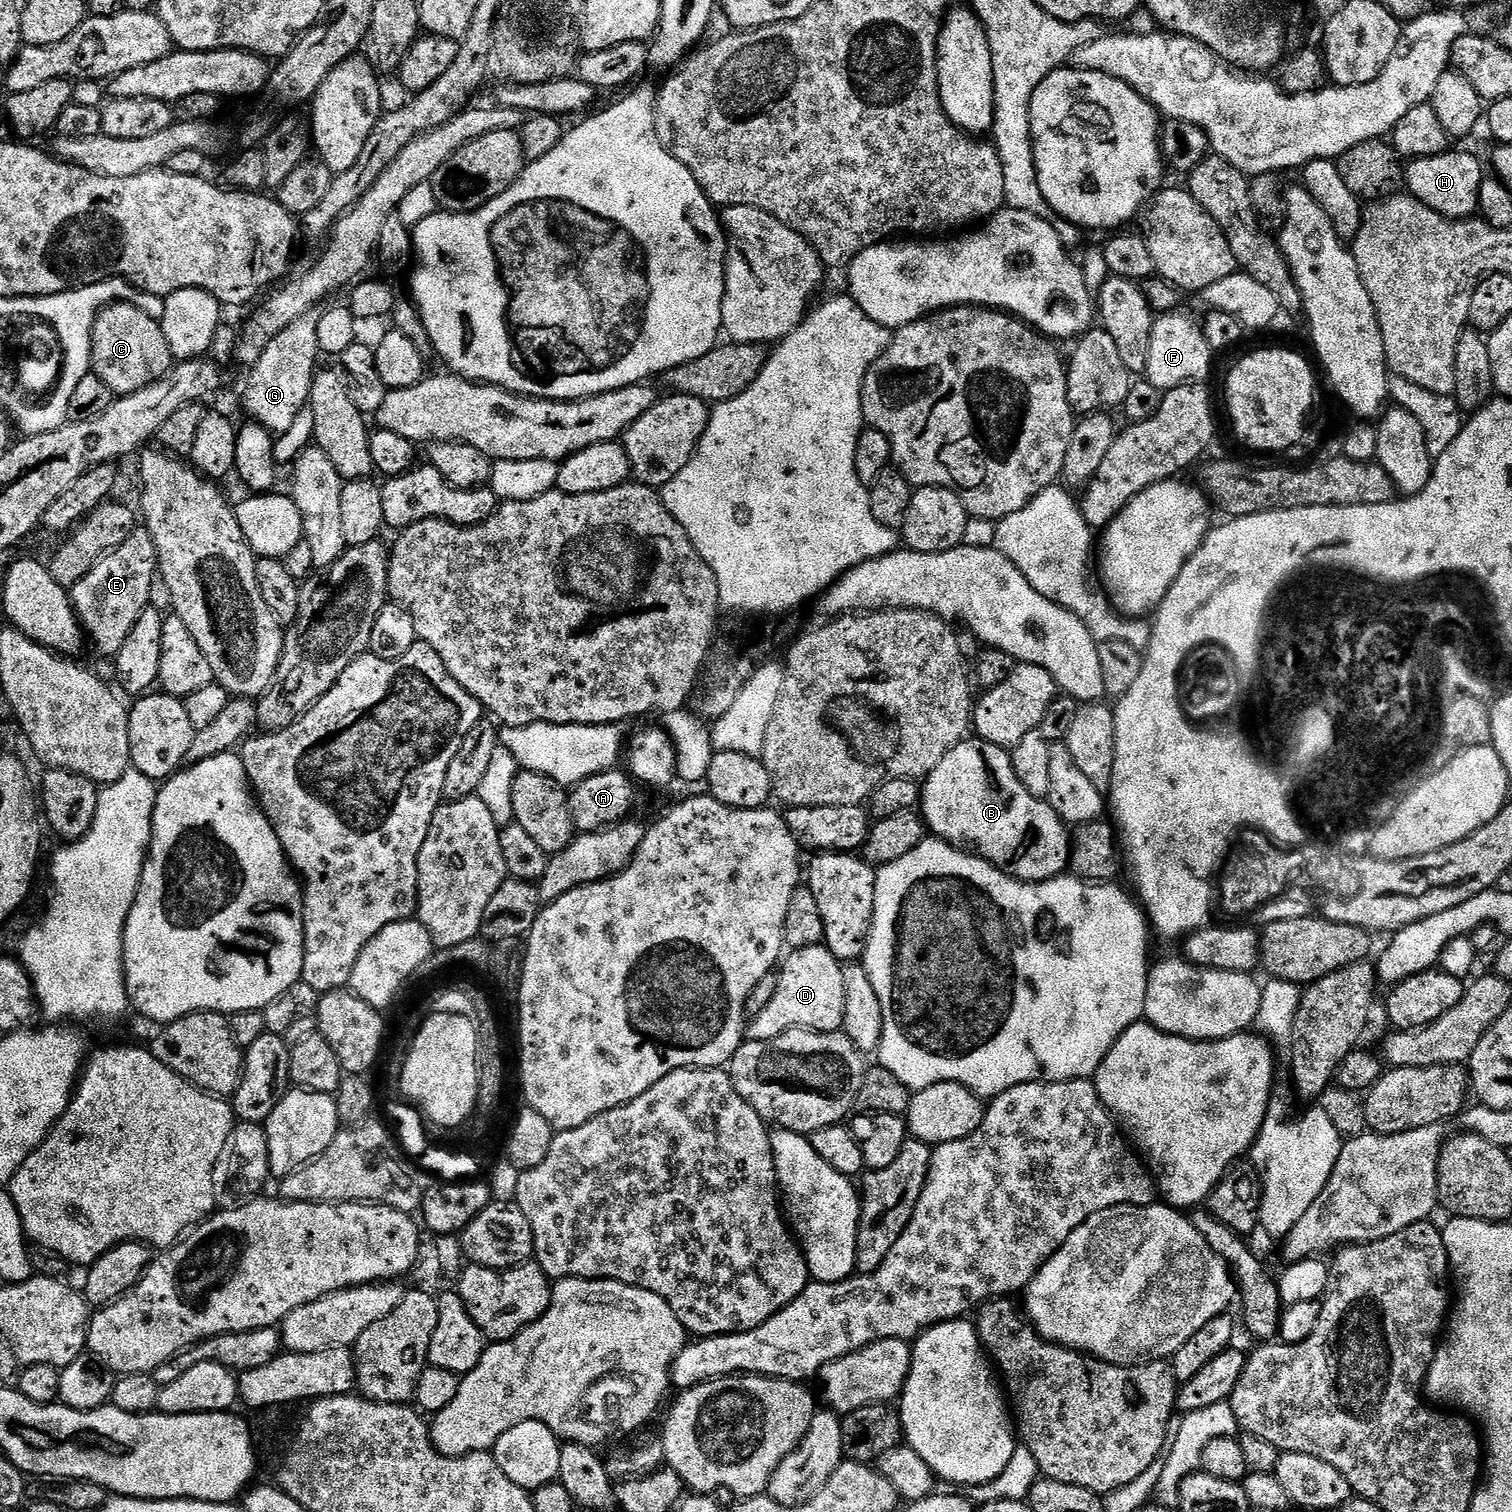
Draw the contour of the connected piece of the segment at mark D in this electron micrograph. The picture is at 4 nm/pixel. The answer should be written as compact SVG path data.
M818 944L809 948L797 948L787 953L783 968L784 973L781 974L772 997L753 1020L751 1017L746 1028L747 1039L769 1040L789 1028L812 1028L816 1032L841 1031L848 1009L848 991L844 985L844 969L836 955L827 946Z

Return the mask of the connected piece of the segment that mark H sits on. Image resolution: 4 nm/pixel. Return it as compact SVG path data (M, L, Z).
M1449 150L1437 156L1427 156L1411 161L1406 168L1406 188L1430 210L1448 220L1469 219L1478 209L1478 190L1486 172L1476 156L1468 152Z

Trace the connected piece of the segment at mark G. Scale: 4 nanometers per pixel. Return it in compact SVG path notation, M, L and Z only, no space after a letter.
M313 310L302 314L302 318L290 322L290 326L286 326L286 330L282 330L282 334L278 334L278 338L274 338L274 342L270 342L270 346L266 346L262 358L258 358L258 362L251 365L249 372L252 373L249 374L248 385L244 388L244 412L248 415L246 417L249 421L260 424L272 434L281 434L290 430L294 424L295 415L303 407L308 406L308 395L312 389L312 379L318 371L316 359L321 359L322 356L318 346L319 321L319 311Z

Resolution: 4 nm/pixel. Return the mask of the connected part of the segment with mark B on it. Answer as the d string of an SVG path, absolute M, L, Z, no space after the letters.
M965 738L959 744L953 746L946 754L946 758L942 758L942 762L938 762L938 766L934 766L934 770L928 773L922 784L922 815L927 831L933 837L946 840L949 844L961 849L971 850L982 860L988 860L991 864L995 864L997 868L1002 869L1006 875L1014 877L1016 880L1027 880L1035 882L1038 880L1052 880L1055 876L1061 875L1069 867L1068 854L1070 851L1070 832L1063 820L1054 809L1048 805L1047 799L1030 794L1030 790L1026 790L1026 786L1022 786L1022 782L1018 782L1018 774L1014 774L1014 766L1012 765L1012 757L1007 751L998 746L994 746L990 742L979 738Z

